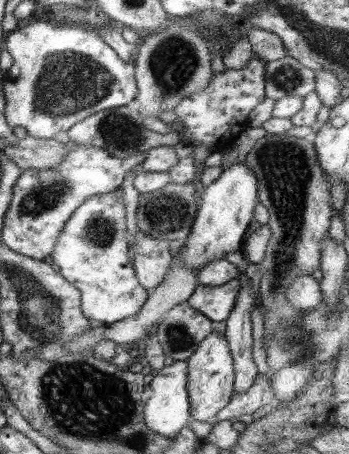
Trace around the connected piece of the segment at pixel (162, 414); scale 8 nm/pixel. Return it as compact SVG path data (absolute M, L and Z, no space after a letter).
M188 360L175 361L172 365L155 372L152 381L145 386L141 396L144 420L152 432L168 436L168 438L175 438L180 430L184 426L189 426L192 421L186 375L188 375Z

